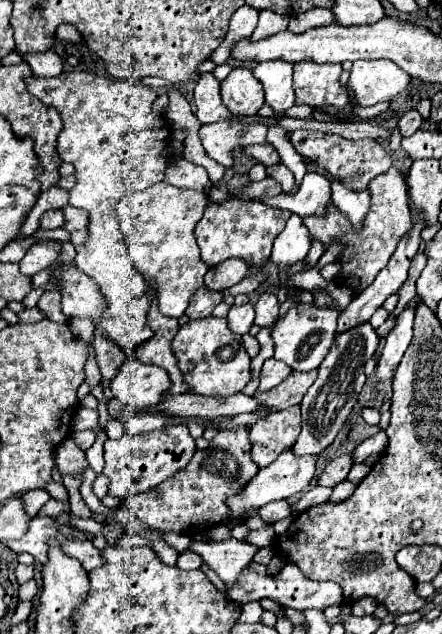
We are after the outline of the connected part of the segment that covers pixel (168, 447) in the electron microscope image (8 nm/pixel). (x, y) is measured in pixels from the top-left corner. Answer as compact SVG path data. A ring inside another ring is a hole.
M170 426L162 430L152 430L148 434L106 440L102 474L110 478L108 494L116 498L126 498L132 494L148 492L156 488L160 482L164 482L166 478L174 476L180 468L184 468L194 452L196 452L196 444L186 426Z

